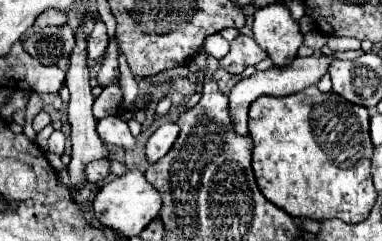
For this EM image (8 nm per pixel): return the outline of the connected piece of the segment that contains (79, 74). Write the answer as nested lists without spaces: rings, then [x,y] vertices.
[[[83,30],[75,32],[77,38],[77,46],[71,54],[71,64],[67,70],[67,78],[65,78],[65,86],[71,92],[71,100],[69,100],[69,112],[67,112],[67,122],[71,124],[71,162],[67,166],[69,176],[71,176],[71,188],[79,188],[79,184],[85,182],[85,166],[97,158],[109,158],[111,150],[107,148],[107,144],[99,138],[97,130],[95,130],[95,118],[93,118],[93,94],[91,94],[91,86],[89,86],[89,70],[87,70],[87,52],[85,52],[85,34]]]

